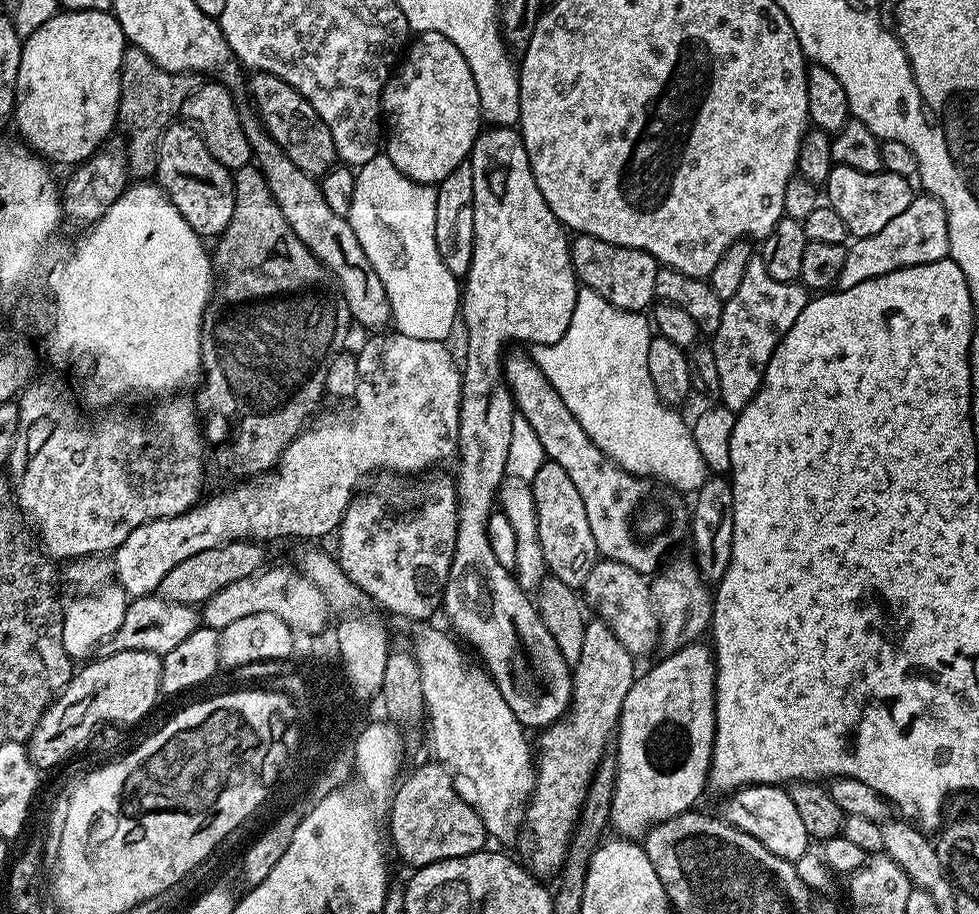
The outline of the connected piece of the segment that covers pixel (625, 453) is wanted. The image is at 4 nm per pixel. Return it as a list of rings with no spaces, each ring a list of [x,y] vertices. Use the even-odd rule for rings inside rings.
[[[581,287],[576,294],[574,318],[562,338],[553,344],[537,344],[531,349],[530,359],[540,367],[544,377],[558,390],[558,398],[566,402],[566,410],[578,418],[582,430],[596,443],[609,460],[622,470],[635,476],[651,478],[677,490],[695,490],[710,475],[704,464],[689,421],[679,416],[677,409],[667,406],[658,398],[654,382],[650,382],[650,370],[646,366],[646,354],[650,354],[653,325],[644,312],[627,312],[616,308],[606,298],[594,294],[594,290]]]

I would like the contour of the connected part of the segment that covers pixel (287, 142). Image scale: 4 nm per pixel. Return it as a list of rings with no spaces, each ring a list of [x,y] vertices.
[[[269,72],[255,73],[250,80],[250,92],[251,88],[252,96],[256,99],[254,108],[261,124],[272,135],[274,143],[287,154],[290,162],[294,162],[294,166],[317,178],[330,171],[338,160],[334,138],[326,122],[318,118],[314,106],[310,106],[310,102],[306,102],[302,94],[298,94],[286,82],[282,82],[282,78]]]

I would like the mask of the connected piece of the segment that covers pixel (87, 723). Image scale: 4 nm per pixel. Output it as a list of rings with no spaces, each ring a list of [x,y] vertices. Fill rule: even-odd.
[[[122,650],[121,652],[109,651],[108,656],[101,660],[93,659],[85,663],[84,668],[75,673],[72,681],[64,685],[60,695],[52,701],[52,705],[42,714],[38,726],[33,730],[26,741],[28,756],[37,769],[52,768],[60,764],[75,748],[80,748],[88,739],[93,739],[94,733],[101,726],[117,725],[127,726],[135,720],[140,720],[156,704],[156,699],[161,699],[160,679],[162,678],[163,659],[153,652],[146,650]]]

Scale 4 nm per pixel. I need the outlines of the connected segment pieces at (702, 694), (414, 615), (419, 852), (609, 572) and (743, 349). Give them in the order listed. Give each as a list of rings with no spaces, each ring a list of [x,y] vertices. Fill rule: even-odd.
[[[697,642],[682,646],[676,652],[667,653],[663,658],[665,660],[658,661],[649,672],[641,671],[637,675],[630,686],[630,694],[626,694],[626,702],[622,702],[618,731],[614,736],[617,744],[617,776],[616,785],[613,788],[612,813],[610,817],[611,831],[616,831],[613,833],[620,838],[643,837],[648,829],[653,828],[654,825],[661,824],[683,812],[693,811],[699,805],[696,803],[699,802],[704,788],[707,789],[709,787],[708,771],[712,765],[712,751],[714,750],[714,738],[716,737],[716,661],[714,653],[707,643]]]
[[[428,474],[416,478],[413,484],[404,484],[385,496],[376,492],[357,495],[340,519],[338,537],[340,545],[334,555],[342,570],[360,589],[369,601],[385,604],[396,616],[405,616],[412,622],[428,622],[432,615],[441,611],[444,603],[444,587],[450,574],[456,545],[456,486],[444,476]]]
[[[439,762],[424,764],[416,768],[408,777],[399,781],[398,787],[393,791],[392,803],[386,817],[386,832],[390,837],[390,844],[396,847],[396,852],[412,864],[413,869],[424,868],[427,864],[433,864],[439,860],[450,858],[462,858],[471,852],[481,851],[485,847],[486,833],[482,818],[466,803],[458,794],[458,790],[452,781],[453,775]]]
[[[603,558],[597,559],[582,589],[583,599],[587,607],[592,608],[604,625],[616,635],[618,642],[626,646],[626,650],[634,658],[644,656],[658,644],[658,625],[656,611],[652,609],[650,584],[641,573],[630,570],[630,566],[622,566],[622,562],[614,562]]]
[[[753,255],[734,298],[724,301],[722,322],[718,322],[718,330],[710,340],[718,366],[721,405],[734,413],[741,412],[758,394],[772,351],[790,330],[790,326],[794,326],[798,314],[802,314],[809,299],[803,284],[787,284],[770,278],[763,255]]]

